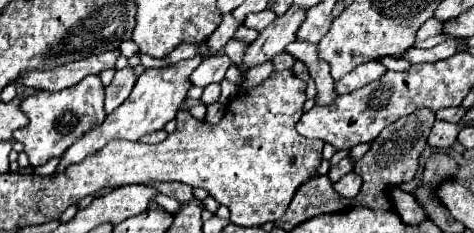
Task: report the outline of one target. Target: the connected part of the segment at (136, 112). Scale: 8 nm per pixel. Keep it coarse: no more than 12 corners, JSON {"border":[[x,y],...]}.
{"border":[[201,57],[147,69],[103,125],[63,153],[59,167],[111,139],[139,141],[175,117]]}

